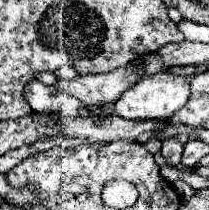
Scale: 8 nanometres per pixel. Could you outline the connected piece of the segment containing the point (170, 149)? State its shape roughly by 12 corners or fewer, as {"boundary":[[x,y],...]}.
{"boundary":[[165,139],[161,155],[169,165],[181,161],[183,143]]}

